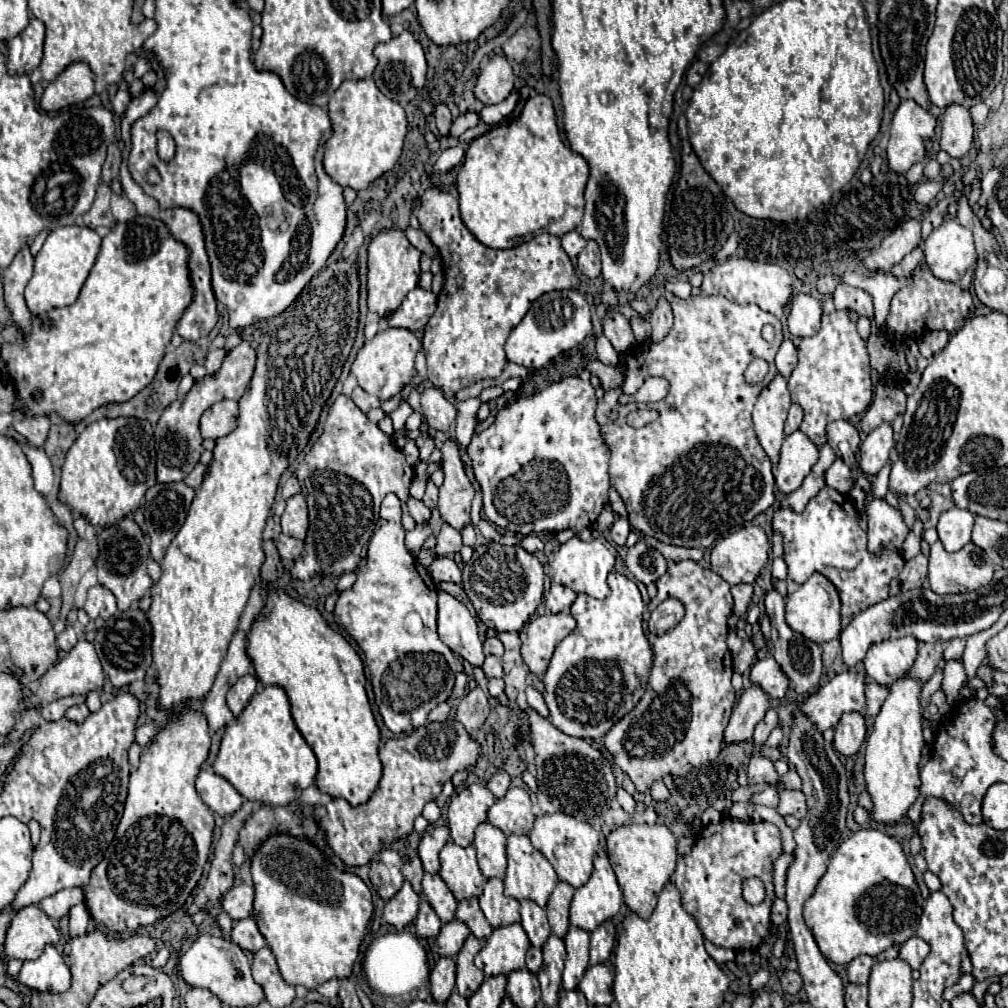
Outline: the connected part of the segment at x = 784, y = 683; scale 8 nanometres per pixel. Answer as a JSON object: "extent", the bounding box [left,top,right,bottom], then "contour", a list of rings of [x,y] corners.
{"extent":[751,656,789,698],"contour":[[[773,656],[757,660],[751,666],[751,682],[759,684],[771,698],[783,698],[789,690],[789,678],[785,678],[785,672]]]}

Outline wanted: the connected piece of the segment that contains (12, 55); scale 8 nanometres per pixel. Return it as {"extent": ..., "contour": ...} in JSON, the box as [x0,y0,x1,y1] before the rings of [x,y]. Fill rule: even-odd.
{"extent":[7,18,45,74],"contour":[[[37,18],[29,20],[29,26],[7,42],[7,69],[9,74],[31,74],[43,56],[45,24]]]}

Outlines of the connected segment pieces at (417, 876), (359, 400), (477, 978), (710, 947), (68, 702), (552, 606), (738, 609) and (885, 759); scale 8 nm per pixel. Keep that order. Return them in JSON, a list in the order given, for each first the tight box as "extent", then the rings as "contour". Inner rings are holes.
[{"extent":[403,856,423,894],"contour":[[[415,856],[415,858],[411,858],[411,860],[407,860],[407,862],[405,862],[405,866],[403,866],[403,876],[405,876],[405,880],[409,880],[409,882],[411,882],[413,890],[415,890],[417,894],[421,894],[423,866],[421,866],[419,856]]]},{"extent":[351,386,379,414],"contour":[[[359,386],[353,390],[353,394],[351,394],[351,396],[353,396],[355,404],[357,404],[365,414],[367,414],[371,408],[379,408],[379,400],[377,400],[375,396],[367,394],[367,392],[365,392],[363,388],[359,388]]]},{"extent":[457,934,483,998],"contour":[[[473,934],[465,940],[461,952],[457,954],[457,992],[465,998],[471,998],[473,992],[483,982],[483,972],[473,964],[475,954],[483,948],[481,940],[477,940]]]},{"extent":[704,940,736,964],"contour":[[[704,940],[704,945],[708,954],[711,954],[718,964],[723,964],[729,961],[733,962],[736,959],[736,952],[734,950],[716,947],[707,940]]]},{"extent":[41,696,85,720],"contour":[[[65,696],[65,698],[59,698],[57,702],[49,702],[45,706],[41,706],[41,716],[45,720],[59,720],[63,718],[65,710],[75,706],[75,704],[81,704],[85,702],[85,696]]]},{"extent":[545,582,577,614],"contour":[[[551,582],[551,588],[549,588],[549,594],[545,598],[545,608],[551,610],[553,614],[569,608],[573,602],[575,602],[577,594],[573,590],[569,590],[567,586],[561,586],[557,582]]]},{"extent":[731,584,753,618],"contour":[[[737,584],[731,588],[731,594],[733,594],[733,600],[735,600],[735,606],[733,606],[733,614],[737,618],[743,618],[749,604],[751,604],[751,596],[753,596],[753,586],[751,584]]]},{"extent":[865,674,923,824],"contour":[[[909,674],[897,678],[889,686],[889,696],[875,718],[873,732],[867,738],[865,750],[865,782],[867,792],[873,800],[873,818],[883,824],[895,824],[903,818],[909,806],[915,802],[919,794],[919,760],[923,748],[923,734],[921,734],[921,718],[923,710],[919,704],[923,682],[919,678],[911,678]]]}]

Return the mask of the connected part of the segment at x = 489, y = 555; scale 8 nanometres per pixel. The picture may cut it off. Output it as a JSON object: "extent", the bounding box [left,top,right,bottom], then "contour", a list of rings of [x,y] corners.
{"extent":[463,542,545,632],"contour":[[[489,542],[475,548],[473,558],[463,568],[463,590],[469,596],[479,620],[495,632],[519,632],[525,626],[525,622],[535,614],[535,610],[541,604],[543,580],[545,580],[543,564],[533,554],[529,554],[521,546],[503,546],[497,542]]]}

